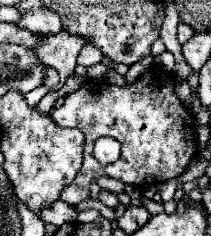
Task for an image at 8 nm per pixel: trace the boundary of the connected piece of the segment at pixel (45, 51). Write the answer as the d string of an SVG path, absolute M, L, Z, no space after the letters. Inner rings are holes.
M58 32L58 34L42 34L40 40L42 44L32 48L36 58L42 64L48 64L60 72L60 84L68 80L68 76L74 74L76 68L76 56L80 48L86 44L80 36L70 36L68 32Z

